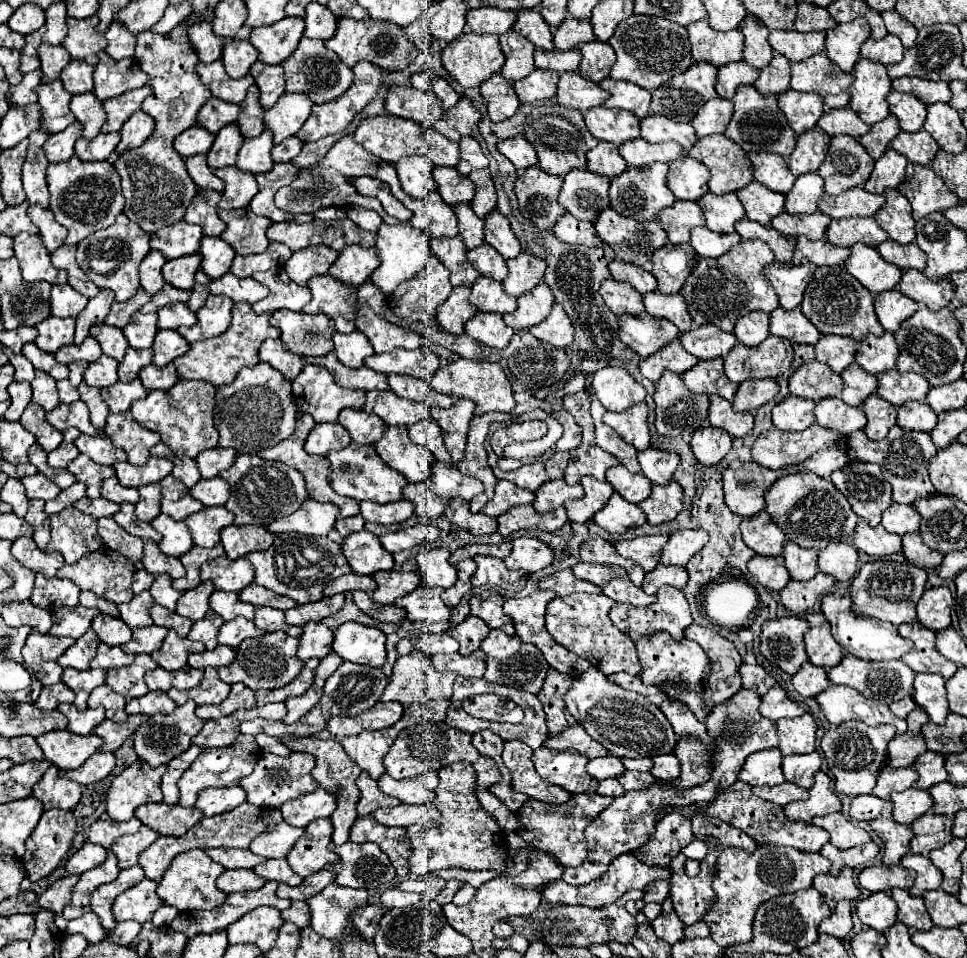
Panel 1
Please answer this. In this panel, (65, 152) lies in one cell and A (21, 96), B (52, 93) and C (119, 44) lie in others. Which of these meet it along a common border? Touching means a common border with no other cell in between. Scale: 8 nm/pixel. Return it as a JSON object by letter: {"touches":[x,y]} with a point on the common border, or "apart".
{"A":"apart","B":{"touches":[63,129]},"C":"apart"}

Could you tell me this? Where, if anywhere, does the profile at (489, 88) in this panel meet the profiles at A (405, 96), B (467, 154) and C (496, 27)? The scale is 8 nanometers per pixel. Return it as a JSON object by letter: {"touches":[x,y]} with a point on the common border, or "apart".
{"A":"apart","B":"apart","C":"apart"}

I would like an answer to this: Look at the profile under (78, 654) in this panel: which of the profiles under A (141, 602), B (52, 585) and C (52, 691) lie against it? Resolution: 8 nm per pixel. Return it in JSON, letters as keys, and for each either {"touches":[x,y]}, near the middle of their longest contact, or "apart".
{"A":"apart","B":"apart","C":"apart"}

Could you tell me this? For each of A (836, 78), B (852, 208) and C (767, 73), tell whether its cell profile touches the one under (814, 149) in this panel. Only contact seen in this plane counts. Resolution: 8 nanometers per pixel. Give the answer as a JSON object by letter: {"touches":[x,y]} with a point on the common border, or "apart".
{"A":"apart","B":"apart","C":"apart"}

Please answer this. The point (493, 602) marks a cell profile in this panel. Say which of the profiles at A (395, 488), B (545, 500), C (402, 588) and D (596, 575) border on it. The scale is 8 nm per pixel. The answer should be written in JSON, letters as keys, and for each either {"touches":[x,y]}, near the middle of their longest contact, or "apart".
{"A":"apart","B":"apart","C":"apart","D":"apart"}

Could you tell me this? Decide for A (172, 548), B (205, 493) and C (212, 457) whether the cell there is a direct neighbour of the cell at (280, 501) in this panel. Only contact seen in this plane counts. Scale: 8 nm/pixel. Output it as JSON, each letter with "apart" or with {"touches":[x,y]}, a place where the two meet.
{"A":"apart","B":{"touches":[228,487]},"C":{"touches":[230,466]}}

